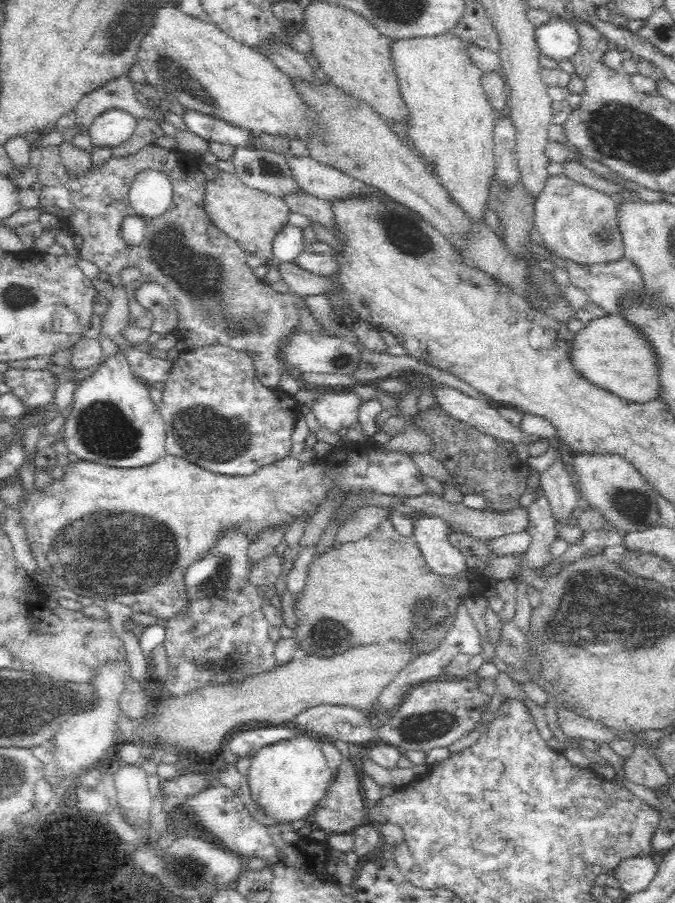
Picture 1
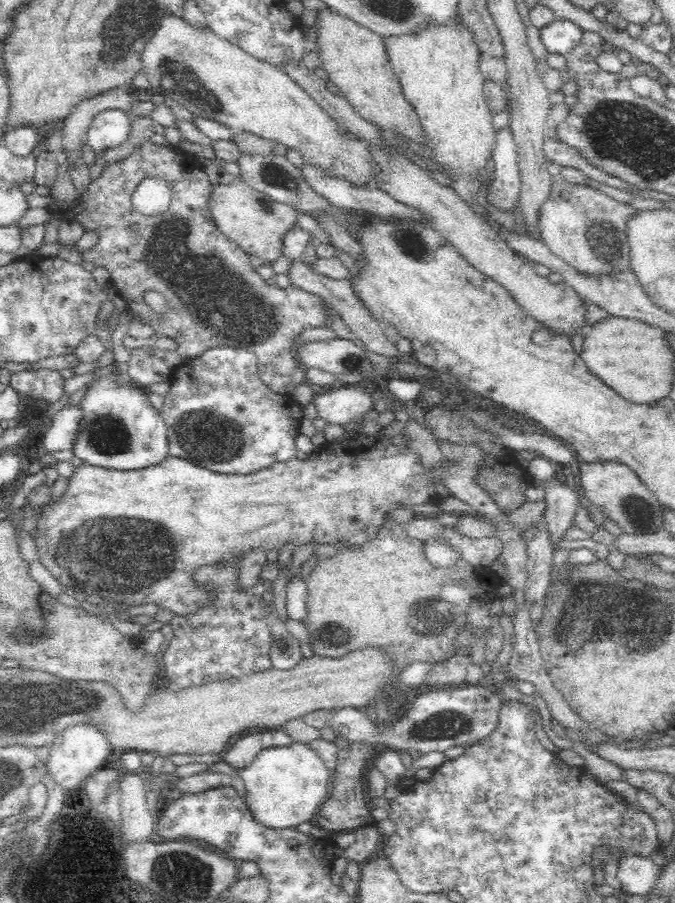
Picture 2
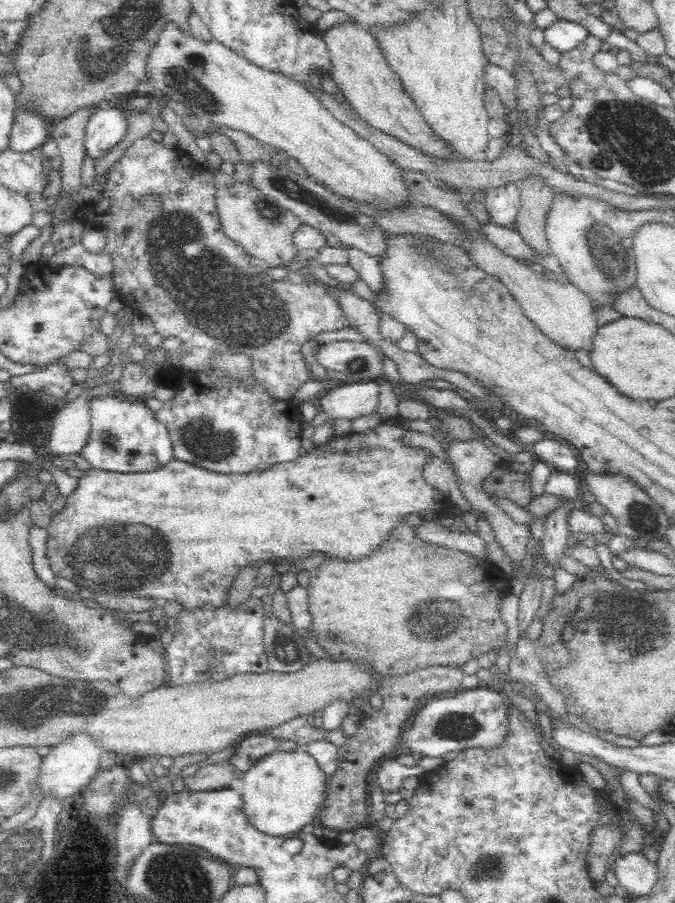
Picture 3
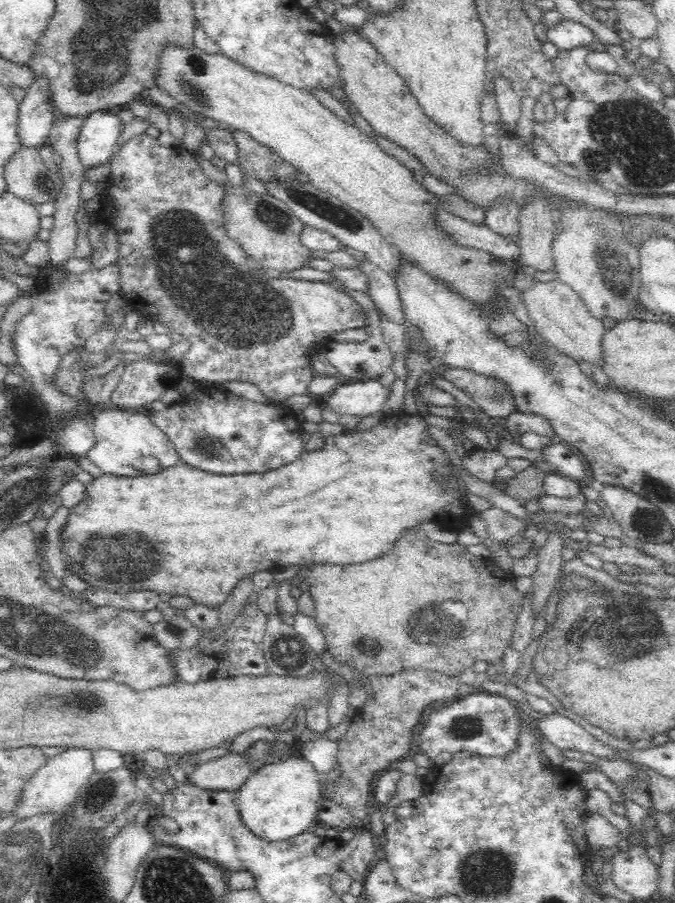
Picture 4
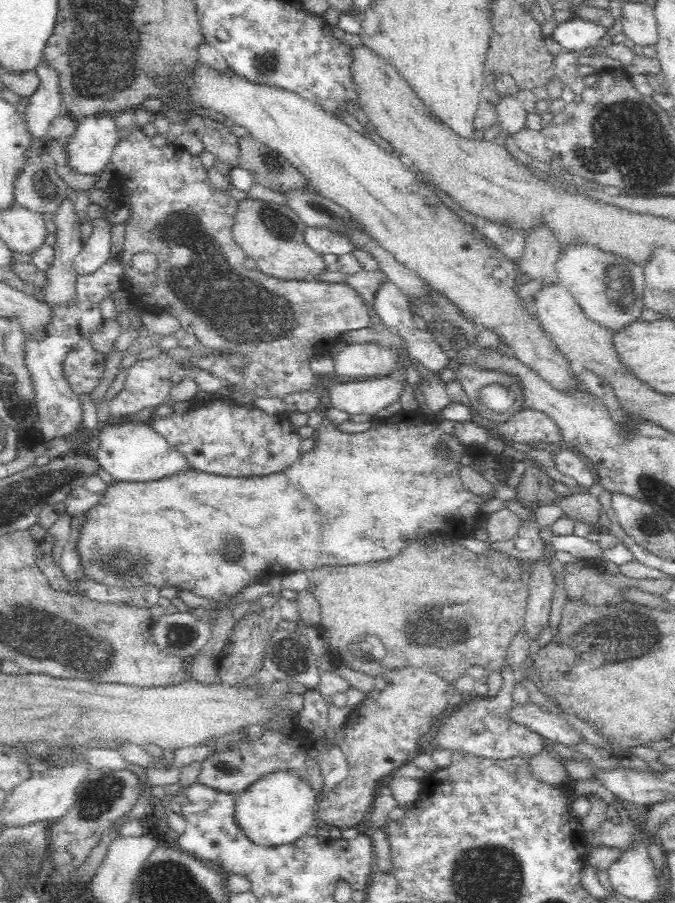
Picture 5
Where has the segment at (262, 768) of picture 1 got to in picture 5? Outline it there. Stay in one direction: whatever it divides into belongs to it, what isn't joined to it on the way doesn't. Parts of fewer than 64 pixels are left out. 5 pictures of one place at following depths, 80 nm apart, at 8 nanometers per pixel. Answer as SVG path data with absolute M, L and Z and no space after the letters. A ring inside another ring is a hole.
M277 773L262 778L255 785L235 797L234 818L238 828L249 842L266 848L291 844L304 836L312 826L318 825L315 816L319 796L293 773Z

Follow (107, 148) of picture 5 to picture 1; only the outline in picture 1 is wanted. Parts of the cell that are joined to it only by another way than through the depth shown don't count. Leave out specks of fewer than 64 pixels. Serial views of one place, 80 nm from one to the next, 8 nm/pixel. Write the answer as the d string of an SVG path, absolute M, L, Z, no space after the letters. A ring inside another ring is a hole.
M107 110L99 114L90 125L90 140L97 148L118 146L130 138L135 120L124 110Z

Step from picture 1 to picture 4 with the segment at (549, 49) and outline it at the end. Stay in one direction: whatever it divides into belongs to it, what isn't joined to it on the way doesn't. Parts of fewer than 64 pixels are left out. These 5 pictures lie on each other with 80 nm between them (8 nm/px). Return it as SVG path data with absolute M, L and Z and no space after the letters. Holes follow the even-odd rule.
M563 19L558 24L552 25L547 36L548 41L562 51L588 47L597 38L595 31L584 23L568 19Z

